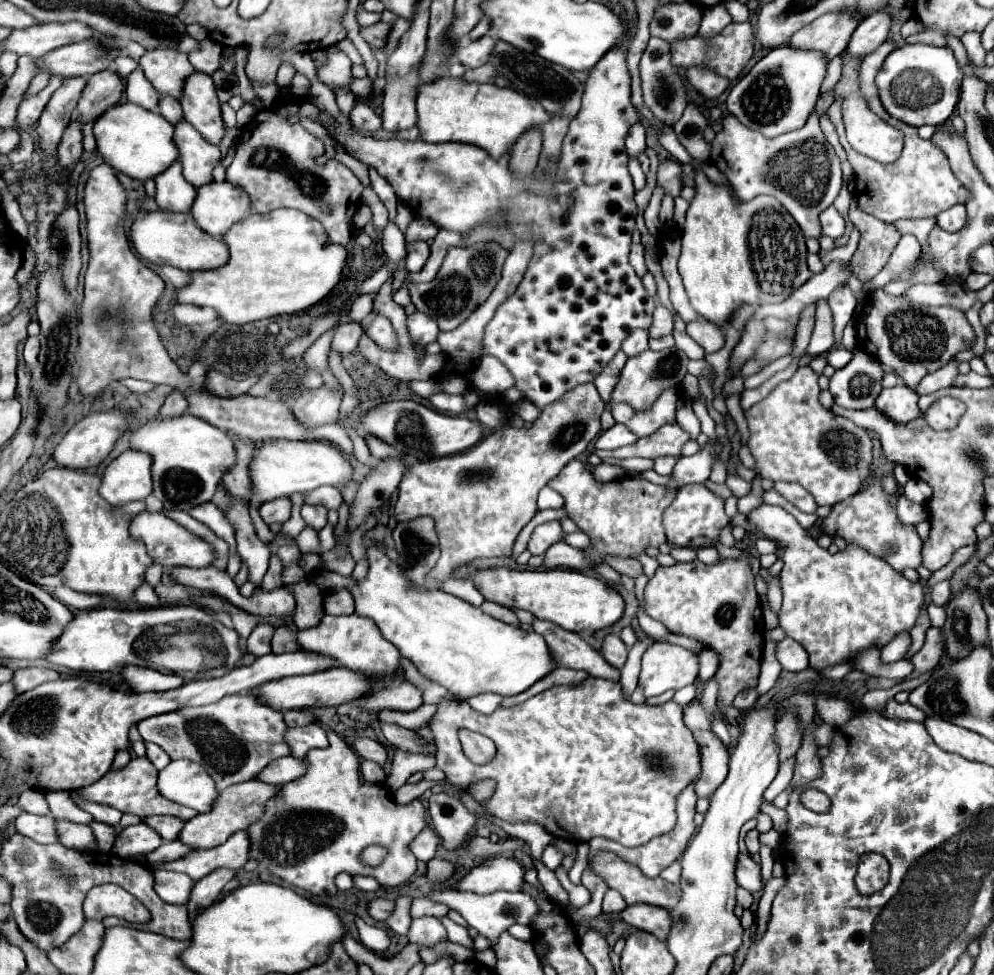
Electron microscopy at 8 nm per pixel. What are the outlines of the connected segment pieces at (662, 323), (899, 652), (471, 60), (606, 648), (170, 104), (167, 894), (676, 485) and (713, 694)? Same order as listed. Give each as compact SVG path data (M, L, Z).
M657 306L653 312L653 322L649 326L649 338L661 338L671 334L673 330L673 314L665 306Z
M901 632L899 636L893 638L893 642L889 642L885 648L881 648L881 660L883 662L895 662L907 656L911 646L911 636L909 632Z
M481 36L479 40L473 40L465 46L461 46L457 50L457 60L465 66L465 68L479 68L483 64L487 64L489 52L493 50L495 40L489 36Z
M611 634L611 636L605 638L605 642L603 642L603 658L615 668L619 668L619 670L623 668L625 660L627 660L627 646L621 642L619 636Z
M163 96L159 104L159 114L167 118L171 124L179 124L183 120L183 110L177 100L171 100L171 96Z
M153 870L155 878L155 892L167 904L187 904L189 888L193 888L193 880L179 872L167 870Z
M709 440L701 452L697 452L695 456L691 458L681 458L675 468L673 468L673 474L671 474L671 480L665 484L667 490L679 490L681 486L685 484L695 484L695 482L705 482L711 474L711 462L713 462L713 456L711 456L711 444L713 440Z
M711 678L711 680L705 684L705 692L703 692L703 698L701 698L701 700L703 700L705 708L717 712L717 706L715 706L715 702L717 702L717 680L715 680L715 678Z

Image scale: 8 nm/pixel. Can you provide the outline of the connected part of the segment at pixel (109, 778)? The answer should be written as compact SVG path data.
M133 756L131 762L121 768L121 770L111 770L107 772L101 780L97 780L97 784L91 784L89 788L83 788L81 794L87 798L87 800L93 800L93 802L103 802L103 804L111 804L113 808L121 810L121 812L137 812L139 816L151 816L151 814L167 814L167 816L175 816L183 822L191 820L193 816L197 816L197 812L193 812L191 808L185 808L185 806L179 806L175 802L169 802L165 800L159 792L157 792L157 770L153 768L153 764L147 760L147 758L137 758Z

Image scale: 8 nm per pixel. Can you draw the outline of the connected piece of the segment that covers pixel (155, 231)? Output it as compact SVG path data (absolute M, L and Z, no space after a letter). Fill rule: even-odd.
M149 212L139 214L131 228L131 242L141 258L153 264L167 264L181 268L185 272L199 272L199 270L215 270L229 262L229 248L221 238L213 238L211 234L197 228L193 216L187 214L173 214L173 212Z

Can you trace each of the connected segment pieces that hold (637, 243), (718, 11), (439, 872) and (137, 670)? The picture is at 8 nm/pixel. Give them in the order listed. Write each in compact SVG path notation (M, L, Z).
M635 230L633 232L633 244L631 244L631 266L635 268L635 272L637 272L637 276L645 276L645 272L647 272L647 266L645 266L645 248L643 248L643 244L641 244L641 234L639 234L639 230Z
M717 4L713 8L709 8L703 16L703 22L701 22L701 28L699 28L699 36L703 36L705 40L717 36L727 24L731 24L731 16L729 12L725 10L723 4Z
M433 858L433 860L429 860L427 870L429 870L431 882L433 884L441 884L453 874L453 864L447 862L447 860L441 860L441 858Z
M129 666L121 670L125 682L135 690L135 692L161 692L161 690L173 690L179 688L185 680L177 674L161 674L151 668L141 668L141 666Z

